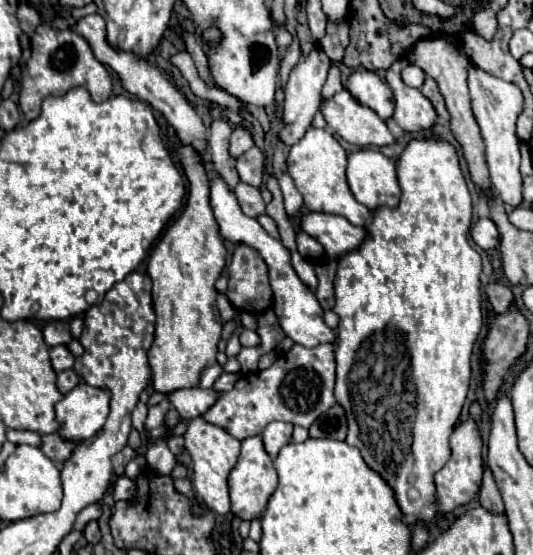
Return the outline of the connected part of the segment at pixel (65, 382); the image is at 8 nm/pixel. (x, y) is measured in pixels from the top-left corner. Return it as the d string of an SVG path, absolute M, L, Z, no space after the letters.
M72 368L70 370L64 370L64 372L58 372L58 390L62 394L70 392L78 382L80 382L80 378L78 378L78 374Z

